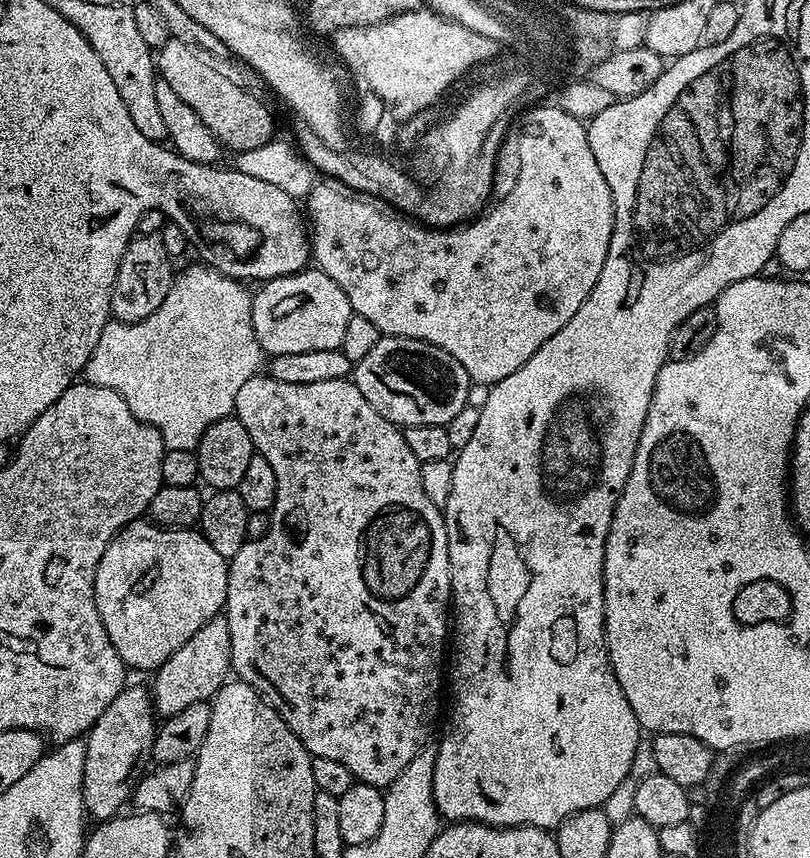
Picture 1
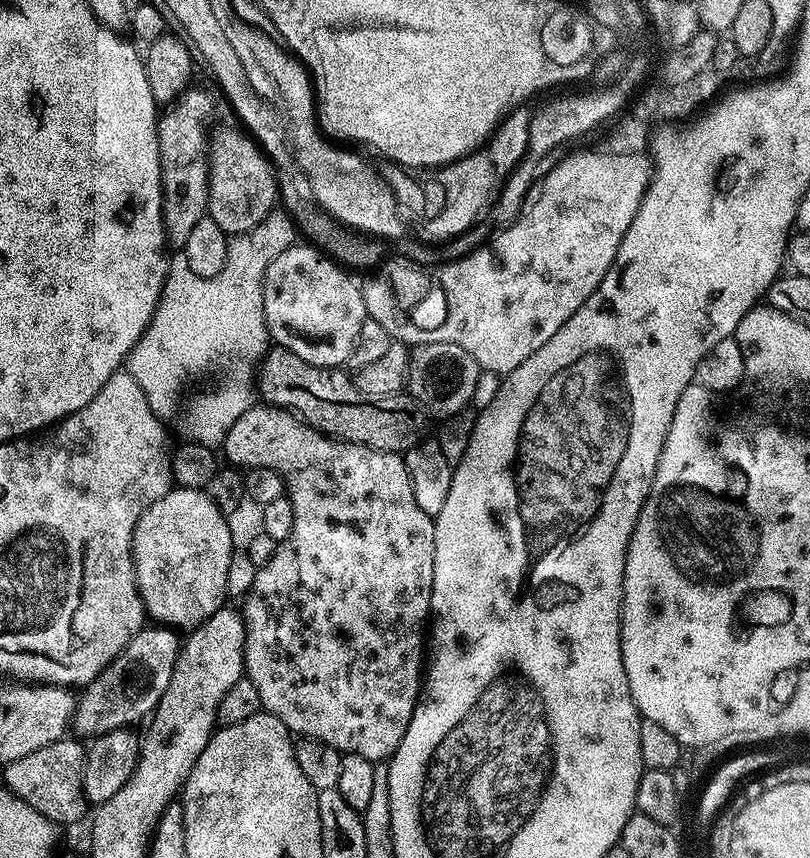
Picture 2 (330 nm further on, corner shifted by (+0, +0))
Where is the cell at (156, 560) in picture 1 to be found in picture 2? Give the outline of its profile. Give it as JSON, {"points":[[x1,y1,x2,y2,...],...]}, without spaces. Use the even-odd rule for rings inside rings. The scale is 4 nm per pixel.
{"points":[[173,487,140,515,132,535,132,565,136,568,136,588,140,591,144,611,151,619,152,616,156,619,153,621,157,625,172,630,191,630,225,607,228,596,226,570,230,570,234,551,228,520,229,517,214,506,207,491,198,488]]}

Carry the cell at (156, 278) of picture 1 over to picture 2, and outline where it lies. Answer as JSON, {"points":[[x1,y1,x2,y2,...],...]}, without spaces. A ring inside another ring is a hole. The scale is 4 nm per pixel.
{"points":[[185,91,176,103,159,117,156,137,160,151,160,218,165,245,182,250,191,227,208,209,208,157,203,120,212,110,212,100,204,92]]}

